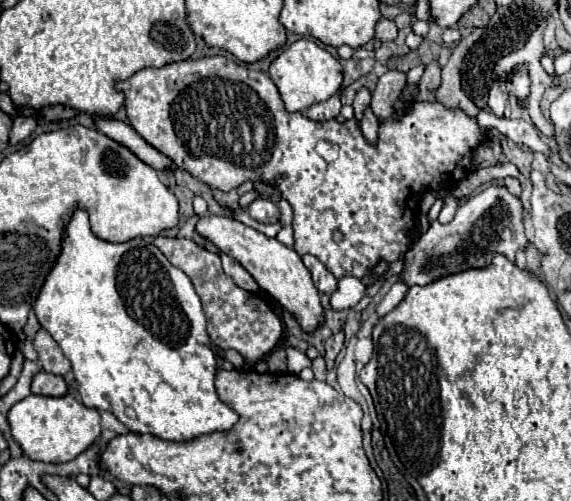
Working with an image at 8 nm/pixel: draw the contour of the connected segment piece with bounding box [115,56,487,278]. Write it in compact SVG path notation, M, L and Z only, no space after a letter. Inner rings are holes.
M207 56L207 58L197 58L197 60L183 60L183 62L173 62L173 64L165 64L163 68L143 68L137 74L133 74L129 80L117 82L115 88L119 92L125 94L125 112L127 112L127 120L131 124L131 128L143 138L147 140L153 148L157 148L159 152L163 152L165 156L169 156L177 168L191 172L195 178L199 178L201 182L209 184L211 188L219 188L219 190L233 190L237 186L241 186L243 182L251 180L251 182L259 182L259 170L261 170L261 178L265 182L271 184L279 184L281 196L293 206L293 232L295 232L295 252L297 254L313 254L317 256L327 270L331 270L335 274L335 278L343 278L343 276L357 276L361 278L369 268L373 268L379 260L387 260L387 262L395 262L401 258L401 254L407 250L407 244L411 240L411 234L415 230L415 218L417 218L417 202L421 198L421 194L429 188L431 182L459 182L465 174L471 172L471 156L473 150L481 144L483 136L487 130L479 128L477 122L469 116L465 116L461 110L447 110L445 106L441 106L439 102L415 102L401 120L389 118L387 122L383 122L379 126L379 140L377 146L371 146L365 142L357 120L347 120L345 124L339 124L337 120L325 120L325 122L315 122L309 120L307 116L303 116L301 112L287 112L283 106L283 100L279 96L277 86L273 84L273 80L269 78L269 74L259 72L259 70L249 70L245 66L239 66L231 60L227 60L225 56ZM333 232L341 232L343 240L335 242L333 240Z

